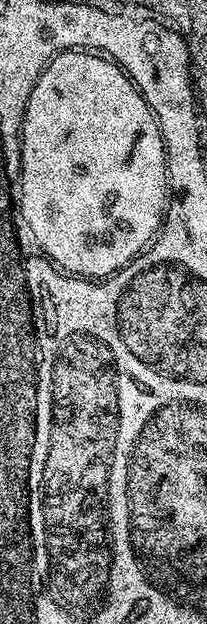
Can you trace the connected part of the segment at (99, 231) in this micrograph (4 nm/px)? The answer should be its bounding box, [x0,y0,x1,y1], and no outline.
[19,49,167,279]

